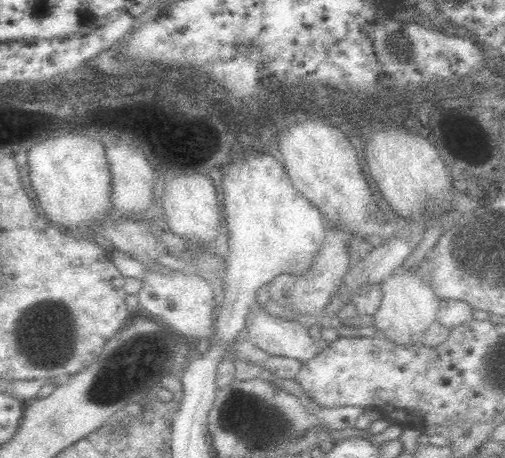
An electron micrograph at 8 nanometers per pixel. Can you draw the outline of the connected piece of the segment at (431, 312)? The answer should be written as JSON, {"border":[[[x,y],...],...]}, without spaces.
{"border":[[[399,267],[387,281],[381,283],[381,289],[383,289],[383,299],[379,311],[373,315],[375,321],[373,325],[379,331],[387,333],[397,343],[407,343],[409,346],[421,343],[423,333],[437,319],[437,309],[439,309],[439,299],[431,291],[431,287],[421,279],[421,275],[415,269],[407,273]]]}

